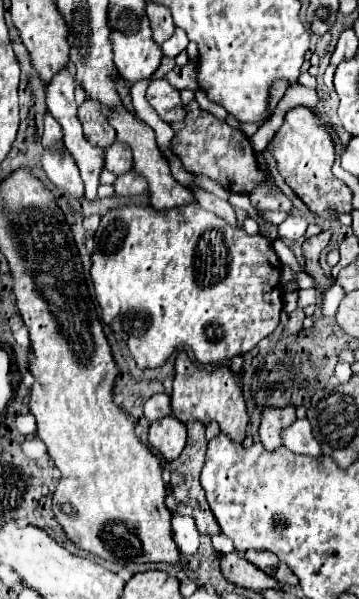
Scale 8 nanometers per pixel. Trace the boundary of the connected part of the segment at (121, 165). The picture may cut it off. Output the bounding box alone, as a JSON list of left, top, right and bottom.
[104,142,132,176]

